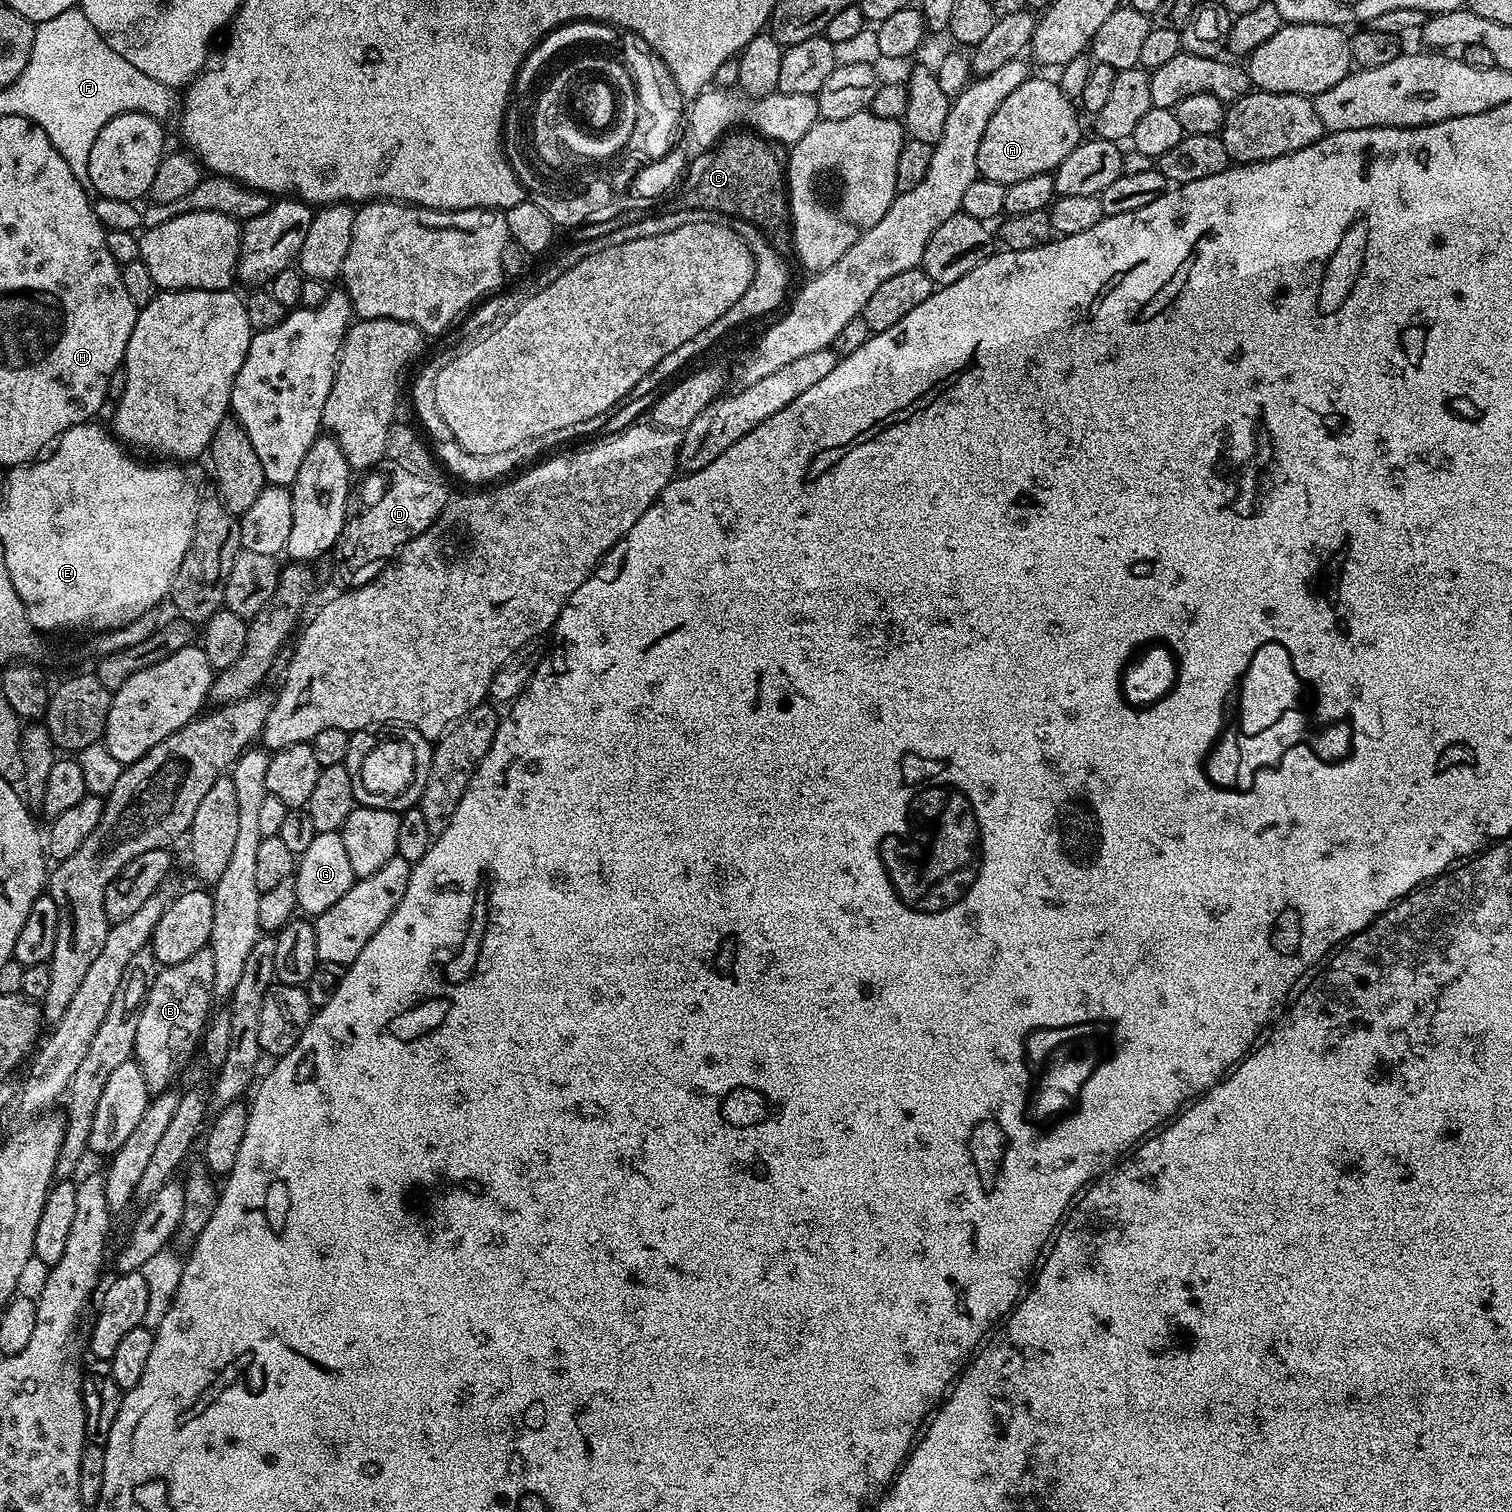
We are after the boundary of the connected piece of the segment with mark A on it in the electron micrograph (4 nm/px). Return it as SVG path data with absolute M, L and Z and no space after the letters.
M1055 79L1024 80L1022 86L1018 86L1018 90L1014 90L1014 94L1010 94L1010 98L1006 98L998 110L994 110L990 122L986 122L986 134L982 134L982 142L978 142L977 173L983 179L1005 186L1022 182L1022 178L1034 178L1034 174L1055 173L1058 165L1080 145L1082 139L1075 107L1077 105L1068 98Z

